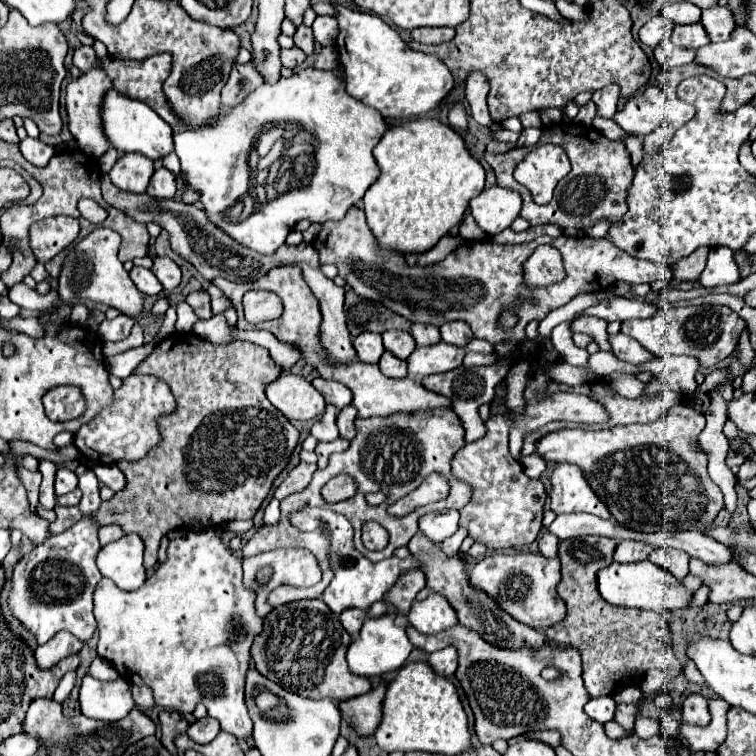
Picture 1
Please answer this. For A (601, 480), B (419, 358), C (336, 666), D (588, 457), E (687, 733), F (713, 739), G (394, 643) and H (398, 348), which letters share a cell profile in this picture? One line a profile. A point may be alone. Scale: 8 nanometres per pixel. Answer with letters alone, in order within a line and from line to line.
A D
B
C
E F
G
H

